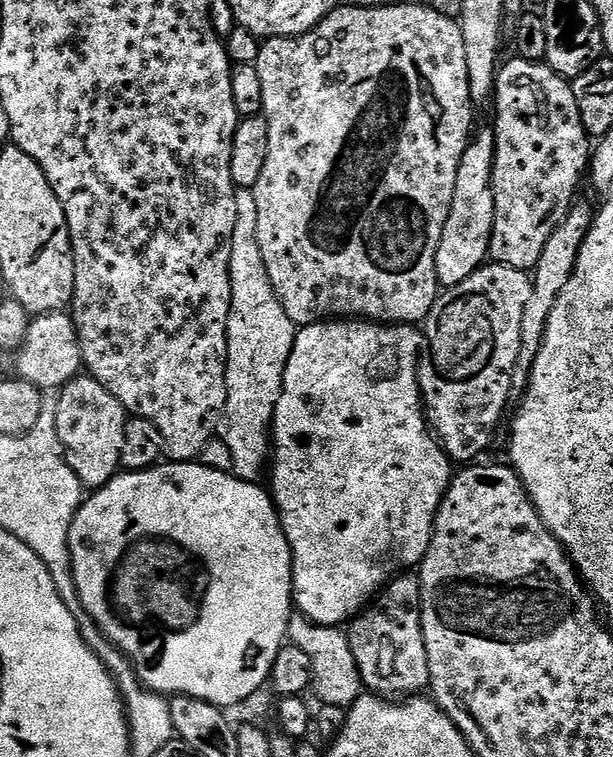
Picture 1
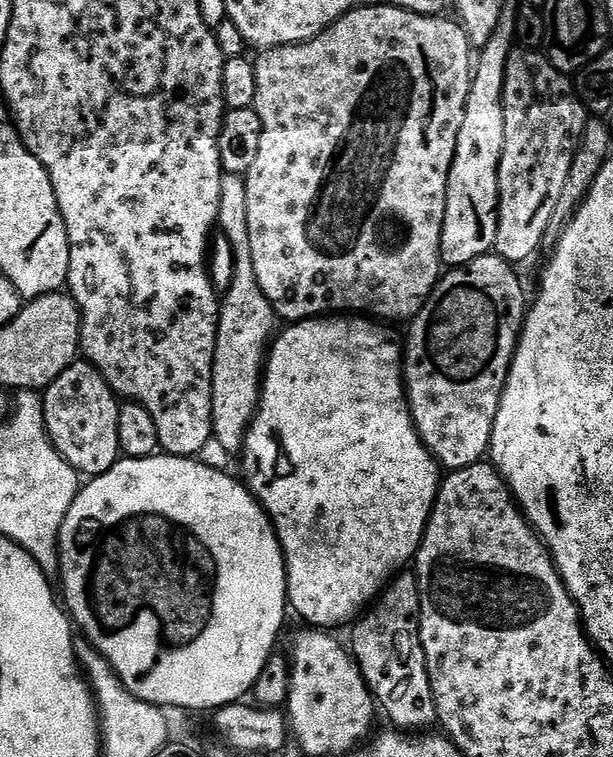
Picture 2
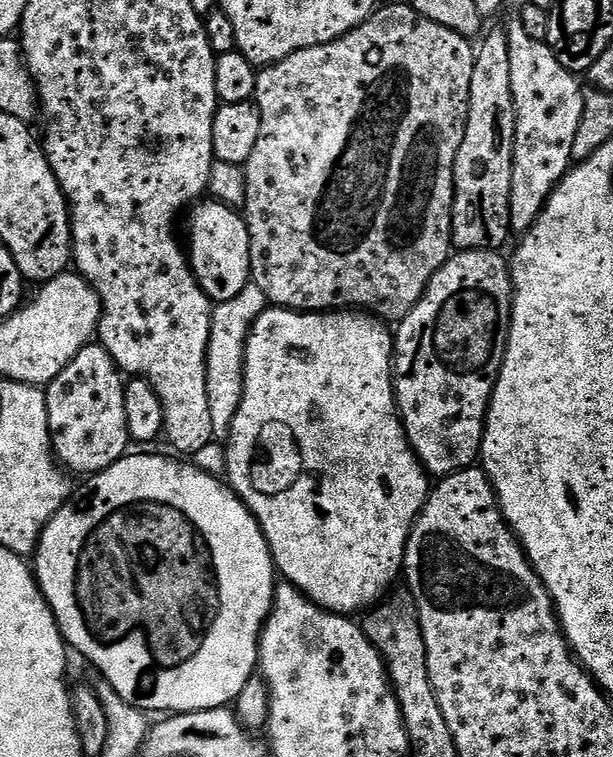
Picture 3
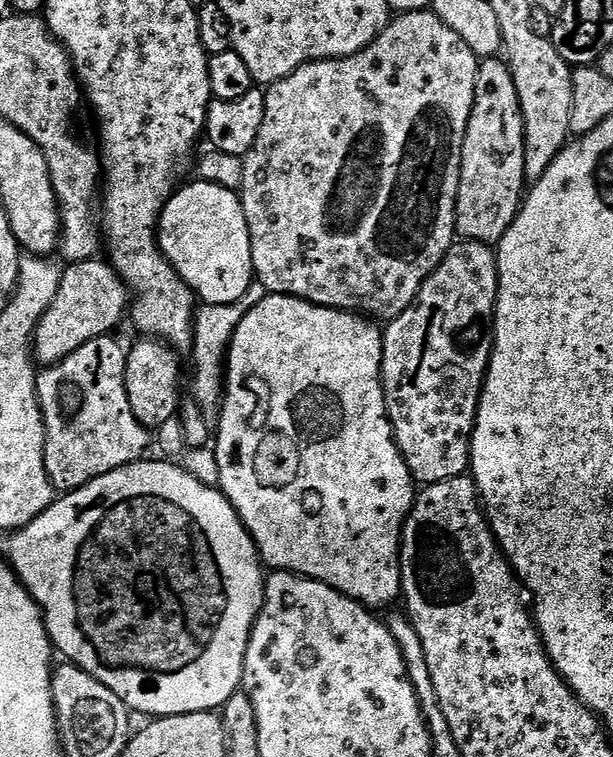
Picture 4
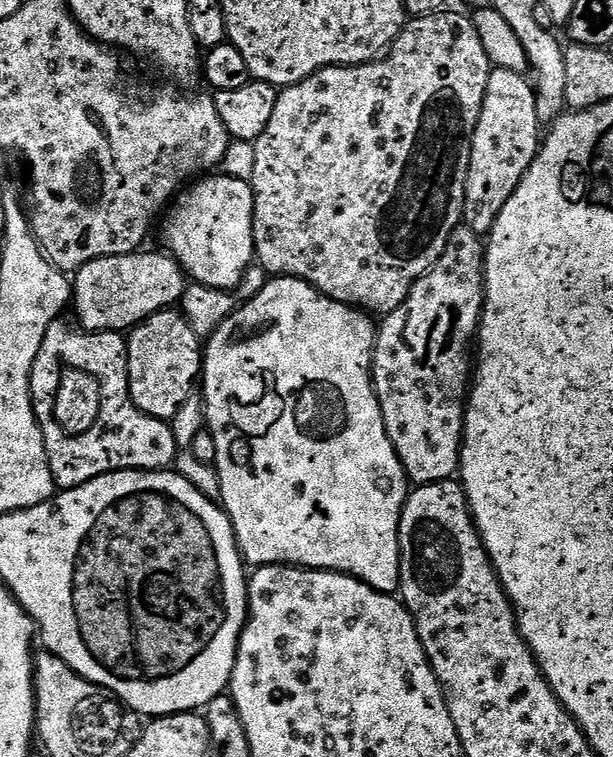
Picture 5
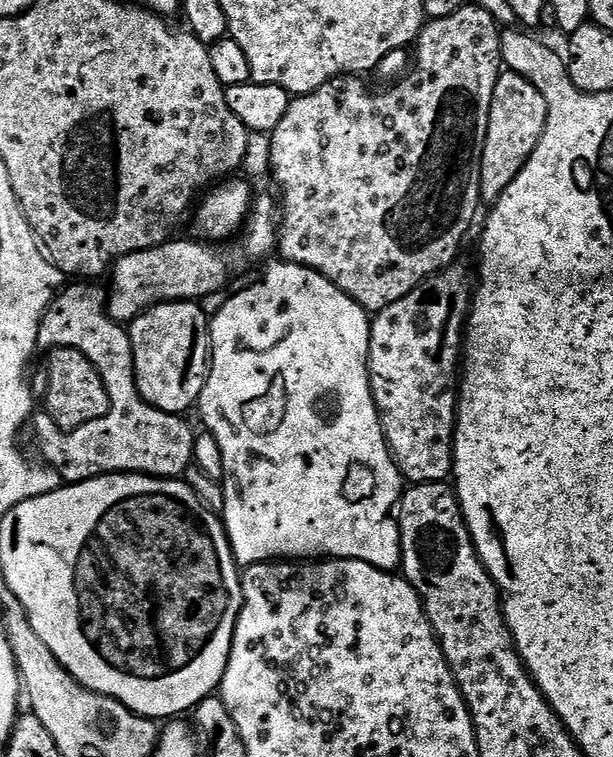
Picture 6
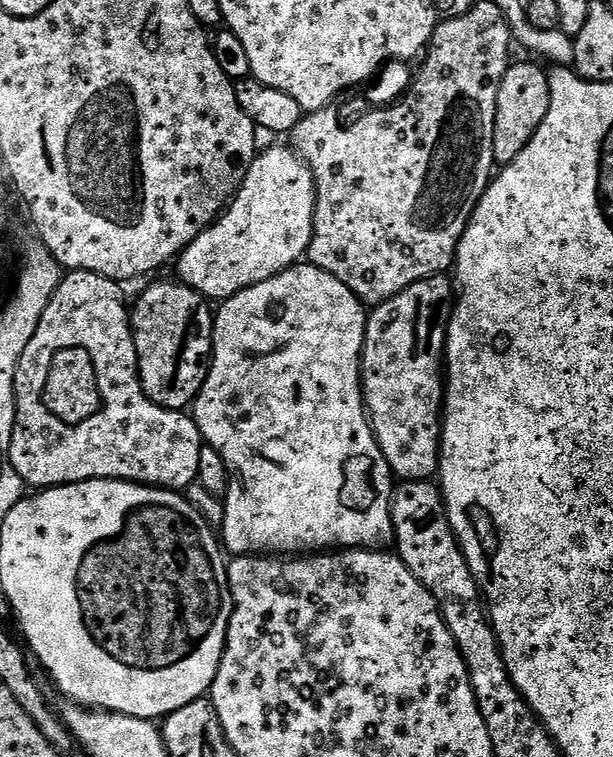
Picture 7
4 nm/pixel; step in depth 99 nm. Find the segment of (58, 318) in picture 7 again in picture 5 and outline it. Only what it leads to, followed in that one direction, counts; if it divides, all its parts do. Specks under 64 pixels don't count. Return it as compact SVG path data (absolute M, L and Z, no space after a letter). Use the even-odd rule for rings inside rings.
M67 319L55 320L46 330L46 338L42 342L42 350L34 358L34 366L30 370L30 398L36 420L42 430L42 438L46 446L46 454L50 462L52 477L56 480L57 489L77 488L99 476L111 472L158 472L168 470L176 463L176 438L171 423L159 420L134 406L128 381L128 342L118 332L85 332L71 328ZM67 366L86 371L101 384L101 412L90 430L81 436L68 436L62 426L55 420L55 394L59 386L62 369Z

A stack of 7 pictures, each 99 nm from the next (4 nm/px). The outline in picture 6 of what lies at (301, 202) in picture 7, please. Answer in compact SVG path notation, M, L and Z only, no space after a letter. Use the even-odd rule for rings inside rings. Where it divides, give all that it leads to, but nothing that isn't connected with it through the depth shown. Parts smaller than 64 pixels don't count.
M257 195L251 207L247 220L244 221L242 231L235 237L234 242L227 245L228 252L219 252L217 245L212 242L199 244L196 240L179 240L173 238L154 248L147 248L141 252L128 254L117 260L110 269L112 276L112 293L107 293L106 307L108 315L113 320L131 322L142 312L148 311L153 304L171 302L173 300L203 301L205 296L221 291L225 287L231 272L240 272L247 264L260 260L263 256L273 255L278 244L278 204L268 196Z

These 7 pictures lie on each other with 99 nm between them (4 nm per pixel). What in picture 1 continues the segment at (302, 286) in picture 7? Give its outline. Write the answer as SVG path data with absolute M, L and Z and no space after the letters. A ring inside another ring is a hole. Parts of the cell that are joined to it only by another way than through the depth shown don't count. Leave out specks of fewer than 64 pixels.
M337 318L319 324L305 324L297 331L296 341L284 366L284 375L280 377L280 397L272 415L270 495L280 514L280 526L292 551L292 603L299 615L318 626L340 628L347 625L389 580L405 570L415 569L432 541L436 511L440 509L442 498L448 492L448 484L454 475L454 464L440 447L439 440L432 435L428 421L424 418L424 401L420 398L421 351L421 333L411 324L390 325L359 318Z

